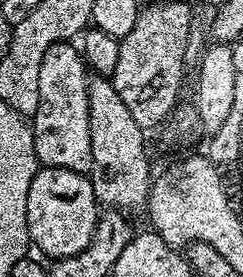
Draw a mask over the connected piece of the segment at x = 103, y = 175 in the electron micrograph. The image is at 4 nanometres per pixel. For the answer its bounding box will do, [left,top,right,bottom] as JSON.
[88,75,152,214]

